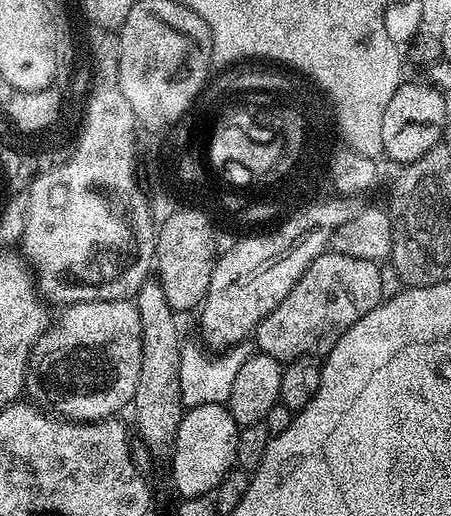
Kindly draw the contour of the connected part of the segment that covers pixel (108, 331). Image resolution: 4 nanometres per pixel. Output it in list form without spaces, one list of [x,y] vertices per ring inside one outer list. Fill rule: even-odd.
[[[132,299],[79,302],[62,312],[65,313],[46,327],[29,353],[24,395],[37,408],[63,420],[92,422],[116,417],[116,412],[130,407],[135,386],[139,386],[141,323],[136,303]]]

